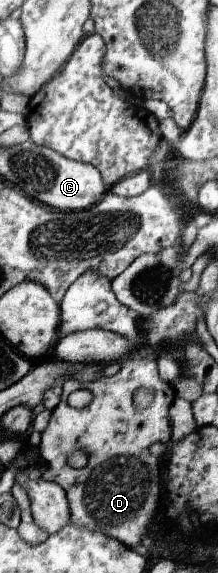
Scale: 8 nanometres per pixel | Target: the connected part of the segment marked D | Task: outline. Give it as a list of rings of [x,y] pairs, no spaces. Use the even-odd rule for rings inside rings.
[[[147,358],[129,359],[120,362],[120,365],[120,371],[112,377],[103,376],[85,382],[73,378],[65,381],[60,403],[51,411],[50,421],[41,433],[39,449],[44,473],[40,478],[62,487],[69,502],[71,519],[76,525],[86,525],[94,531],[104,531],[108,537],[114,537],[120,543],[136,550],[136,547],[142,544],[142,537],[151,532],[152,511],[158,511],[158,503],[164,501],[165,481],[160,475],[159,457],[152,455],[150,447],[154,443],[166,444],[171,441],[169,411],[176,394],[173,384],[160,380],[156,361]],[[76,389],[88,389],[94,395],[92,403],[86,407],[72,407],[67,397]],[[138,389],[154,391],[152,403],[144,409],[134,407],[134,393]],[[80,449],[88,453],[88,463],[84,469],[72,469],[68,465],[68,455]]]

